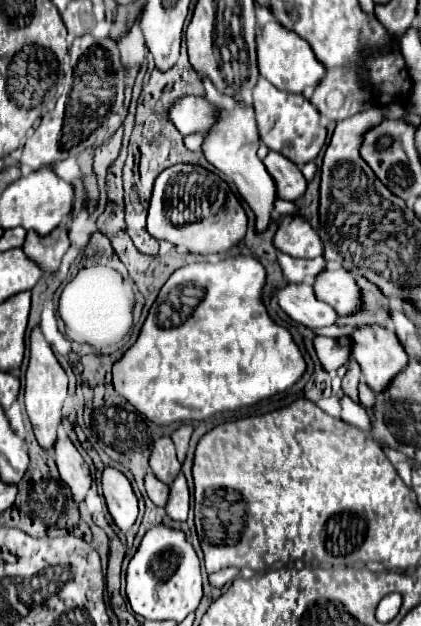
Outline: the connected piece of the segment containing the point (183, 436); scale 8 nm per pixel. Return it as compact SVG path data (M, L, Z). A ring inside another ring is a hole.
M183 424L183 426L179 426L179 428L171 434L171 440L173 440L175 448L177 448L177 458L179 458L179 462L185 460L191 434L193 434L193 426L191 426L191 424Z

